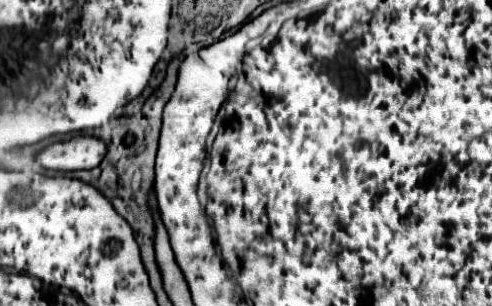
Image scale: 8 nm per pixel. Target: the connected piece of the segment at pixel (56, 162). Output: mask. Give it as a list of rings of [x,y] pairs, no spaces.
[[[75,137],[65,143],[49,145],[37,155],[37,159],[47,169],[77,171],[77,169],[97,167],[103,155],[105,155],[103,141],[93,137]]]

